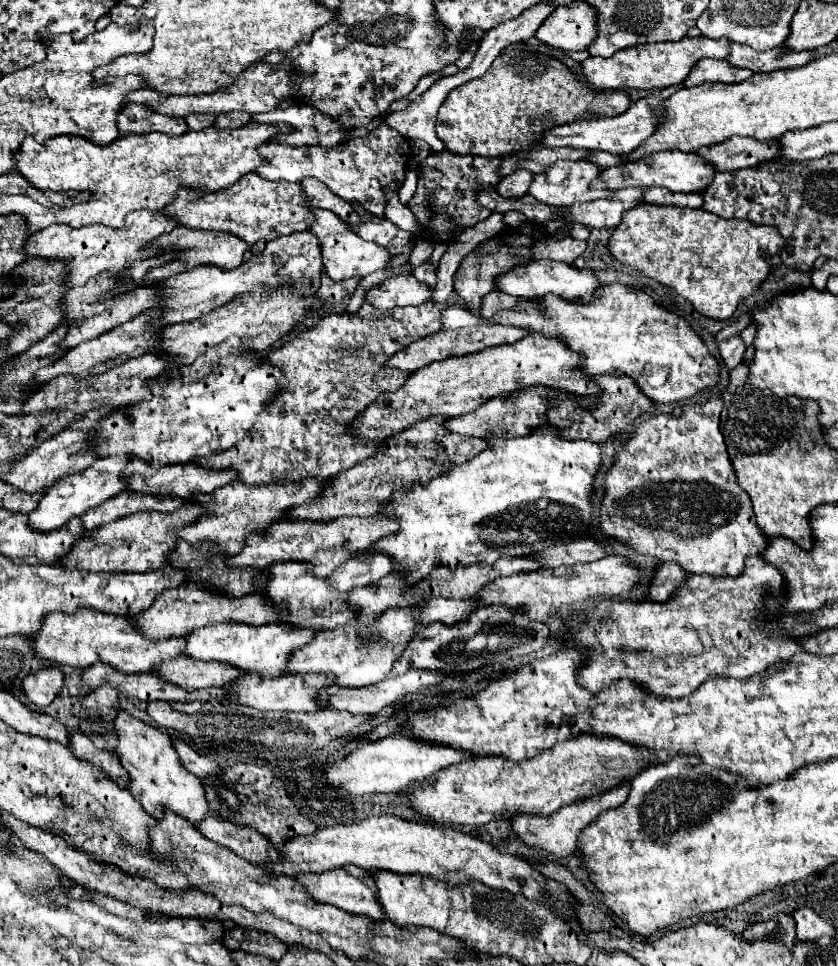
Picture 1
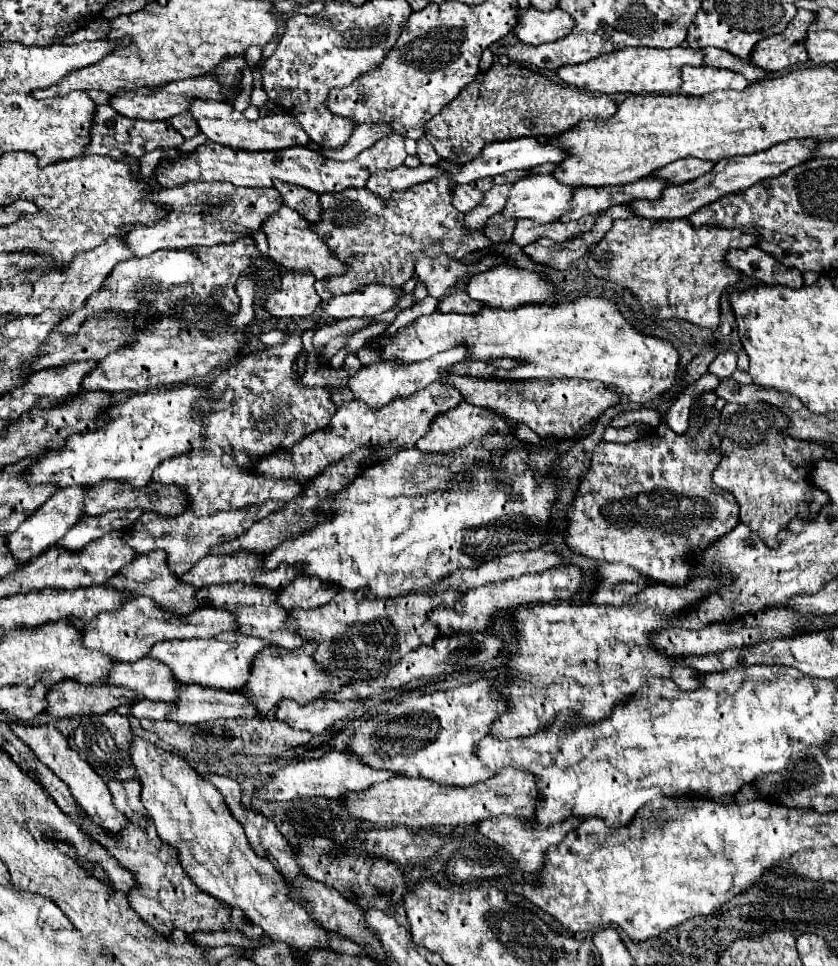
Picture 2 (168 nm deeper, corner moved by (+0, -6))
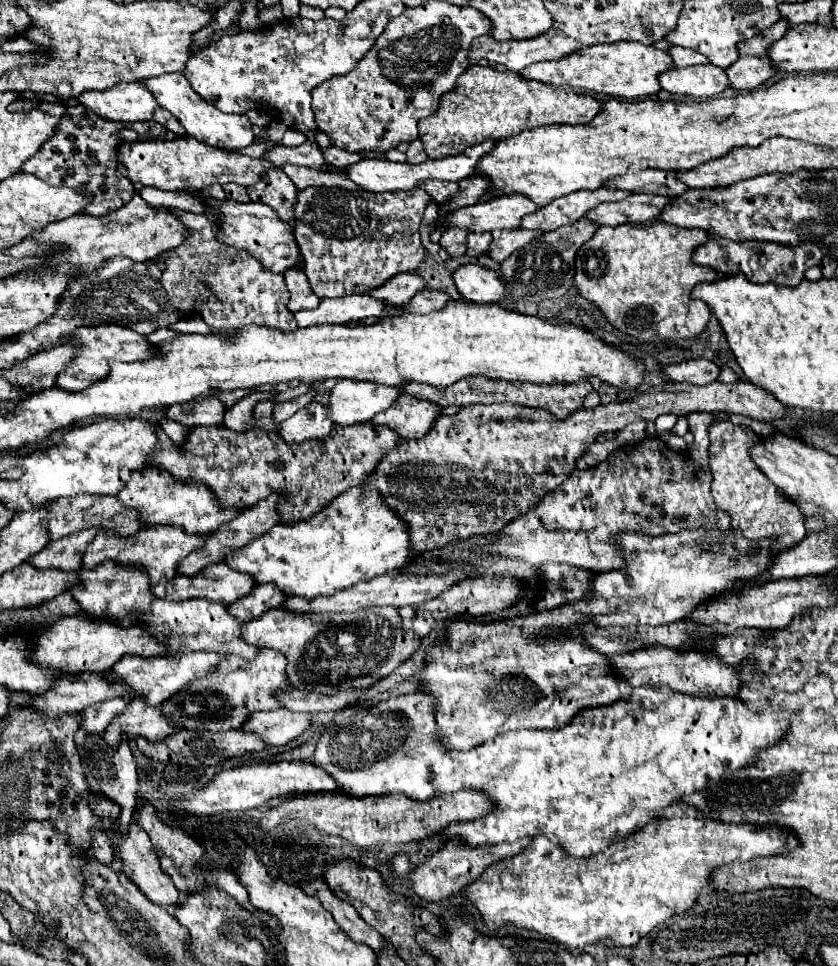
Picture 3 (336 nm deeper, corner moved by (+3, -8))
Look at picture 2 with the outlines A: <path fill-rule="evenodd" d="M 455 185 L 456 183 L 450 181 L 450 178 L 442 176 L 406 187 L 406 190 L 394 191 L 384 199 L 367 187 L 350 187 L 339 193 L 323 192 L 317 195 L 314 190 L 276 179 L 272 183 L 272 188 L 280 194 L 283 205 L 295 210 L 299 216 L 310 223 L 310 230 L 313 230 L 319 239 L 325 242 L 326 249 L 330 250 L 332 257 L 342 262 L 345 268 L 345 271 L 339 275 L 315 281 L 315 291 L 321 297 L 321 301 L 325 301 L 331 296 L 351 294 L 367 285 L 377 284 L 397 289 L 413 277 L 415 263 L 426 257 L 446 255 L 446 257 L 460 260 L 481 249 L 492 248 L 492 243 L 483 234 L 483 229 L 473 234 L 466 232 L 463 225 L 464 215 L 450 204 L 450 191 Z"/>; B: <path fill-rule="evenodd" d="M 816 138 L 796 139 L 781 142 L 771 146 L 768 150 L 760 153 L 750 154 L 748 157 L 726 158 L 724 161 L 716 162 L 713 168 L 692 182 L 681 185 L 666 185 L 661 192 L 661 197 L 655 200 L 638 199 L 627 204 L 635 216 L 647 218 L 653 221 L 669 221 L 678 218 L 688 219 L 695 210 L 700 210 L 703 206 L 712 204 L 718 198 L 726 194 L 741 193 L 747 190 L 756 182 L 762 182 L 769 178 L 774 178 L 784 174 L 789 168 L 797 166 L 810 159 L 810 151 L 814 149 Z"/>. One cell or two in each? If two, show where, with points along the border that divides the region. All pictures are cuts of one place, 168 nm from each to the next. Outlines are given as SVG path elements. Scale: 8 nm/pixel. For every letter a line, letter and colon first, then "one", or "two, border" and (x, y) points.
A: two, border (319, 195), (320, 212), (317, 220), (310, 223)
B: one

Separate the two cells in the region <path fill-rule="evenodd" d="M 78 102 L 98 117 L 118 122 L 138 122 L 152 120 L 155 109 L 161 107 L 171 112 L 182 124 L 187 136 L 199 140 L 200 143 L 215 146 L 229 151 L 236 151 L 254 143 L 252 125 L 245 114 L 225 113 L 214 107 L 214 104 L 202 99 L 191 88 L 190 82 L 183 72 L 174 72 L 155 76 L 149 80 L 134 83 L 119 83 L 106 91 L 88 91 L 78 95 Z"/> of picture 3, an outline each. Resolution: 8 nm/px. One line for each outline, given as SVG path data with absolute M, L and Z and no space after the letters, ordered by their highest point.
M174 72L162 76L155 76L142 83L150 90L151 95L167 112L171 112L178 122L182 124L183 131L187 136L199 140L200 143L215 146L229 151L236 151L254 143L254 132L252 125L245 114L225 113L214 107L214 104L202 99L198 93L191 88L190 82L183 72Z
M142 82L119 83L106 91L88 91L78 95L78 102L98 117L118 122L152 120L159 104Z

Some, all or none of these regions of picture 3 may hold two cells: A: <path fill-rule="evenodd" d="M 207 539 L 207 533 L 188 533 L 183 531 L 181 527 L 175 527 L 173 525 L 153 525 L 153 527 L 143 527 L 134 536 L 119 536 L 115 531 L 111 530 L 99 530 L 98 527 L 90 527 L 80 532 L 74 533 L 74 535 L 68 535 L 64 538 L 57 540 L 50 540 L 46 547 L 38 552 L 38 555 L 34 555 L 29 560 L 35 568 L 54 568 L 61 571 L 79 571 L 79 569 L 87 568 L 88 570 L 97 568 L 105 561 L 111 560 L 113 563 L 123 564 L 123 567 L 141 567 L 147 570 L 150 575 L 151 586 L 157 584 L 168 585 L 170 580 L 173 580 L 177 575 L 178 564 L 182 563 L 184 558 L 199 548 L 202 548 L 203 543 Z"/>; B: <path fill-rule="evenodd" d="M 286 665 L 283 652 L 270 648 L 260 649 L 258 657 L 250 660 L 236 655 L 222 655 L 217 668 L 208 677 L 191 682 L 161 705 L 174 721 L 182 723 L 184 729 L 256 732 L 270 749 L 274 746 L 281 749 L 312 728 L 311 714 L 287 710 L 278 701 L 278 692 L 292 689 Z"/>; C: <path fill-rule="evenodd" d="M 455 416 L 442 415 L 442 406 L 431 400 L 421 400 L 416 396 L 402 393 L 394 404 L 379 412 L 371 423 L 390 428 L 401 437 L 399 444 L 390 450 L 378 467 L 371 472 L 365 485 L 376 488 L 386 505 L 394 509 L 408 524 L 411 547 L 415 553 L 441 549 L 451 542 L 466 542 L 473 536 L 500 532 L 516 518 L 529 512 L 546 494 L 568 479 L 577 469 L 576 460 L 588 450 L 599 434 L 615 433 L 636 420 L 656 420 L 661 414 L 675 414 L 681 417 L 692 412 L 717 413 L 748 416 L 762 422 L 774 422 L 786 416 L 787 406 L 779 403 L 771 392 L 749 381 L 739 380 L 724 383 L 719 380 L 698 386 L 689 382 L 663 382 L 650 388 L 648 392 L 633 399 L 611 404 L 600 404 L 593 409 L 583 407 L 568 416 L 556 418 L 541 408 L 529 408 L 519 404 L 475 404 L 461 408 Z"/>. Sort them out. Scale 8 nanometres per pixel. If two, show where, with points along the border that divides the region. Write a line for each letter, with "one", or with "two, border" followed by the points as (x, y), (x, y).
A: two, border (100, 530), (85, 548), (82, 557), (83, 566)
B: two, border (281, 707), (253, 711), (247, 717), (241, 729)
C: two, border (443, 415), (440, 415), (434, 421), (420, 439), (401, 439)

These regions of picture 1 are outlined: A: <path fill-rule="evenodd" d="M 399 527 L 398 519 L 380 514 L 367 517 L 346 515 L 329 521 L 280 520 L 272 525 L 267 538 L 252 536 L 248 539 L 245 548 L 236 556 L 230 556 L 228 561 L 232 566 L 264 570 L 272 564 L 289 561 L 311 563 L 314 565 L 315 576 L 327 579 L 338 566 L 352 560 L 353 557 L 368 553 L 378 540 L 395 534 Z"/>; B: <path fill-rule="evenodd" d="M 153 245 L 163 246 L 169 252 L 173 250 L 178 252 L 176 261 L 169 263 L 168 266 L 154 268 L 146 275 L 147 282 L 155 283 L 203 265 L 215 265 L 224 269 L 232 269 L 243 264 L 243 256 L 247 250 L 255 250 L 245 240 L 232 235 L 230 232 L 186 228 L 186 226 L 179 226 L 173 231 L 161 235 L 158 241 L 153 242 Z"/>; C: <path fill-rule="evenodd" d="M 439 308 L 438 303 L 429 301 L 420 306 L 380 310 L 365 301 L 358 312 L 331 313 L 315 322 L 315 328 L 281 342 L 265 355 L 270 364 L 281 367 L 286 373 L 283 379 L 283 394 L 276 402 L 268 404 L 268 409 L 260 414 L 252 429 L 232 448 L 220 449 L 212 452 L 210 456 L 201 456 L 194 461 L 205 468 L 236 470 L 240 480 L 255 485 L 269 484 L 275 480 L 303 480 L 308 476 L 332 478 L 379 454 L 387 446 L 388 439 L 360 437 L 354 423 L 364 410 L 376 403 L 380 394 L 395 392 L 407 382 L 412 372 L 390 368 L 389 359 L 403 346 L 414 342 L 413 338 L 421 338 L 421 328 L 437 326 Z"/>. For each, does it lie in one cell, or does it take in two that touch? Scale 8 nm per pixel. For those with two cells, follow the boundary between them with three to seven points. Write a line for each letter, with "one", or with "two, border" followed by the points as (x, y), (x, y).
A: one
B: one
C: one

